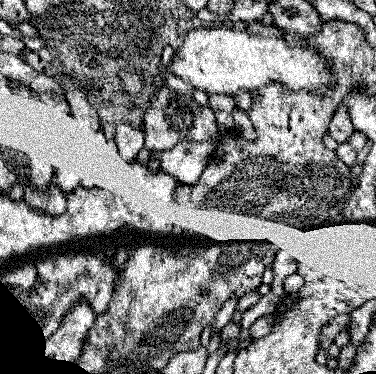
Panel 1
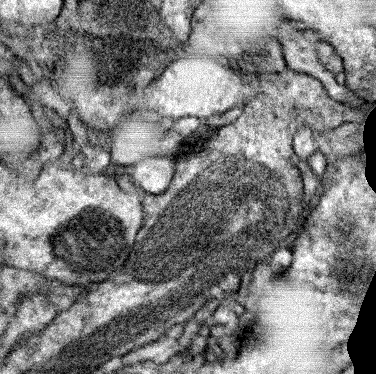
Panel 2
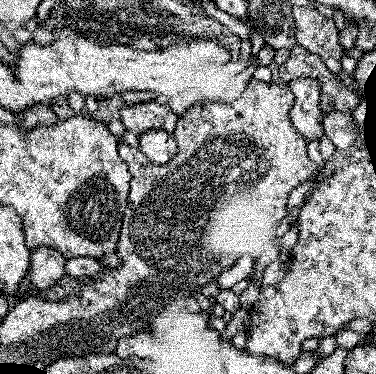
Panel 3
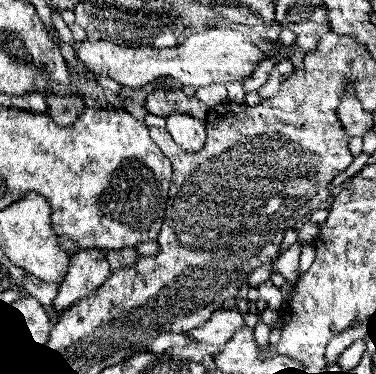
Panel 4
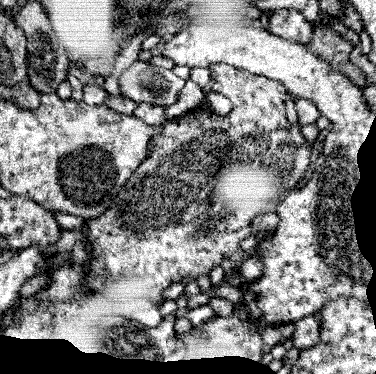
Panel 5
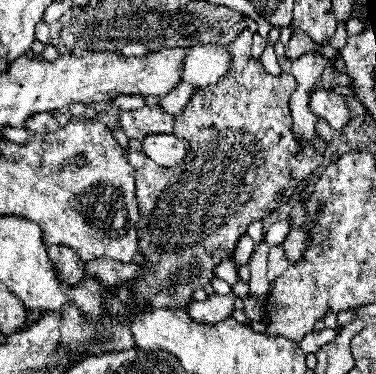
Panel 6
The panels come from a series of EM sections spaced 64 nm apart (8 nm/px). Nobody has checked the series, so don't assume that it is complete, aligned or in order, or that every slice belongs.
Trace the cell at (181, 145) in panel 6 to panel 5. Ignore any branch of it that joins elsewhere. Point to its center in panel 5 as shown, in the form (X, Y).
(153, 114)

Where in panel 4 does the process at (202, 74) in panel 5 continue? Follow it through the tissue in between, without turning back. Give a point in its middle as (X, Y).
(214, 95)

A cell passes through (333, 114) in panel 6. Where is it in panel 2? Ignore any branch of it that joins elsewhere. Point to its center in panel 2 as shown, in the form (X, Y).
(342, 140)

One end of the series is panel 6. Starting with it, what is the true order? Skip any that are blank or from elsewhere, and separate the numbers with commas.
6, 3, 4, 2, 1, 5

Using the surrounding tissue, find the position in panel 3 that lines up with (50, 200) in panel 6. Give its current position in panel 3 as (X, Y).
(43, 200)

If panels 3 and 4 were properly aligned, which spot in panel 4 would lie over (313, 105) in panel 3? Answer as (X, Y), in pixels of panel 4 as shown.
(356, 98)

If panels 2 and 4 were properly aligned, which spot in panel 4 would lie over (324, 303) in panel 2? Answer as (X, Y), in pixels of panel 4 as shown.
(355, 262)

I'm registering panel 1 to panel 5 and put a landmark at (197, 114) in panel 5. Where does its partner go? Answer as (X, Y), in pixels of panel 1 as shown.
(229, 151)

